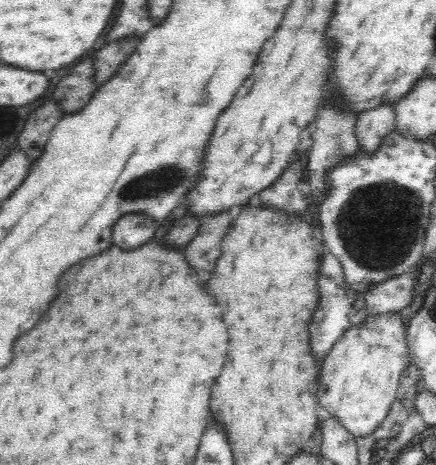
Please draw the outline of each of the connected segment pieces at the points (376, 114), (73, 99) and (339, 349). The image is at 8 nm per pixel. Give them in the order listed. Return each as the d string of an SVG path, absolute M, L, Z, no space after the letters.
M382 101L374 108L357 114L356 138L360 150L374 152L380 148L382 137L395 128L396 101Z
M86 58L56 84L52 96L60 100L63 114L80 110L92 98L98 88L94 82L94 72L92 58Z
M400 311L369 314L361 323L349 326L322 358L320 390L318 390L320 410L340 419L354 438L372 432L372 429L376 428L390 412L396 389L399 387L400 376L412 363L405 339L406 327Z

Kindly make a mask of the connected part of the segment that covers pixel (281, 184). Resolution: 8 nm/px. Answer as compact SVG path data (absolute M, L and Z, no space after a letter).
M295 155L280 176L277 176L268 188L254 195L248 204L262 203L290 211L290 213L307 214L307 197L300 191L300 184L305 182L307 177L307 163Z

